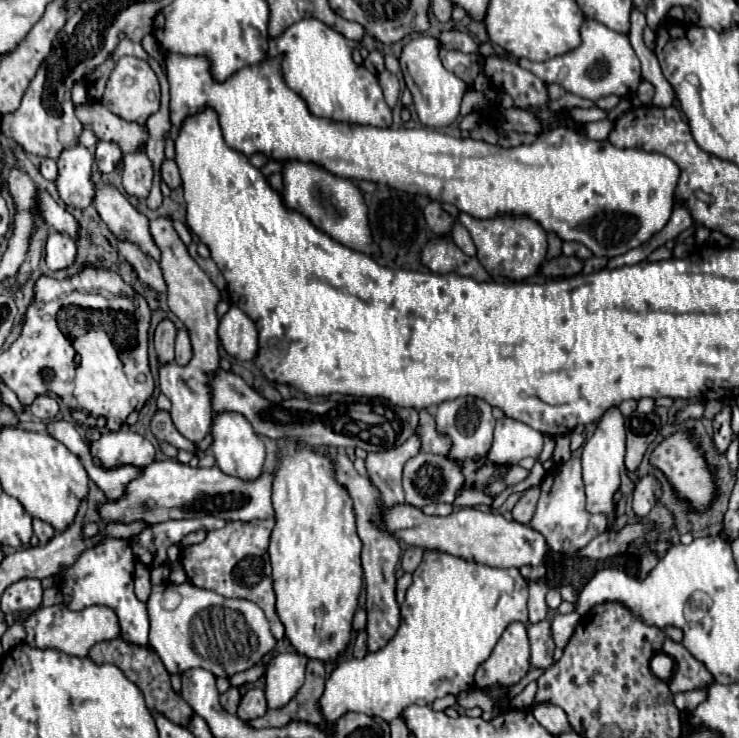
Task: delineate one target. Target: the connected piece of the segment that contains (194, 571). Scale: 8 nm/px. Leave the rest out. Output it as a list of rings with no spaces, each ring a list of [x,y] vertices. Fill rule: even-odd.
[[[251,520],[251,522],[227,522],[221,530],[211,530],[209,536],[195,546],[187,546],[181,552],[181,566],[187,572],[187,578],[191,584],[213,590],[227,598],[247,598],[261,606],[265,612],[271,634],[281,640],[285,636],[285,628],[275,612],[275,590],[271,580],[271,566],[269,566],[269,536],[273,528],[273,520]]]

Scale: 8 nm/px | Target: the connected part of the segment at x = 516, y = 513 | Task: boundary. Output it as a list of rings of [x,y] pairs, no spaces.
[[[531,486],[529,490],[525,490],[523,496],[517,500],[517,504],[513,506],[513,518],[521,524],[529,524],[533,512],[535,512],[537,498],[539,498],[539,486]]]

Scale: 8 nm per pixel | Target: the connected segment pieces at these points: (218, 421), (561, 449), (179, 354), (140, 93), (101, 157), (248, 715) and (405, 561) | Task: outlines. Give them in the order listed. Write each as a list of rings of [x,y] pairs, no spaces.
[[[223,412],[219,416],[213,416],[213,454],[217,458],[217,466],[221,472],[241,478],[241,480],[255,480],[263,474],[263,462],[265,462],[265,446],[259,440],[259,436],[255,434],[255,430],[251,428],[251,424],[247,424],[247,420],[243,420],[243,416],[235,414],[235,412]]]
[[[557,436],[555,438],[555,452],[553,452],[553,460],[555,464],[563,464],[571,458],[571,450],[569,450],[569,438],[567,436]]]
[[[185,328],[177,330],[177,342],[175,342],[175,362],[177,364],[187,364],[191,360],[193,352],[191,352],[191,342],[189,342],[189,334]]]
[[[123,56],[119,58],[115,70],[109,76],[107,88],[105,88],[105,102],[107,108],[125,118],[125,120],[135,120],[139,124],[145,124],[149,114],[155,114],[159,110],[159,82],[157,82],[157,74],[153,72],[153,68],[135,56]]]
[[[97,142],[95,164],[97,164],[99,172],[103,172],[103,174],[113,172],[113,168],[119,164],[121,158],[123,158],[123,152],[119,150],[117,144],[113,144],[113,142]]]
[[[253,688],[253,690],[249,690],[249,692],[241,698],[241,704],[239,704],[237,716],[239,716],[241,720],[249,722],[249,720],[261,718],[265,712],[267,712],[265,692],[263,692],[261,688]]]
[[[409,546],[409,548],[405,550],[403,558],[401,558],[401,566],[403,566],[403,570],[405,570],[405,572],[413,572],[413,570],[419,566],[421,558],[423,558],[423,548]]]

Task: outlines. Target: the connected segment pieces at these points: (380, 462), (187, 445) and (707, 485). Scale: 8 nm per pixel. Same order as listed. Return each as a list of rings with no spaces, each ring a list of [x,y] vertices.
[[[413,434],[407,442],[401,446],[387,450],[387,452],[375,452],[369,454],[365,464],[371,482],[379,488],[383,496],[383,504],[387,508],[405,504],[403,488],[401,488],[401,470],[409,458],[413,458],[421,450],[421,438],[419,434]]]
[[[157,412],[153,416],[153,420],[151,420],[151,432],[155,434],[155,438],[159,442],[169,442],[169,444],[173,444],[179,450],[191,450],[191,452],[195,452],[195,444],[179,434],[179,430],[175,428],[169,412]]]
[[[675,432],[673,436],[669,436],[667,440],[663,440],[651,454],[651,464],[657,466],[673,484],[673,488],[677,490],[677,494],[681,498],[687,498],[691,502],[691,506],[699,512],[703,512],[711,500],[713,500],[713,480],[711,480],[711,472],[707,470],[707,464],[703,460],[703,456],[699,454],[699,450],[695,448],[695,444],[691,442],[691,438],[685,432]]]

